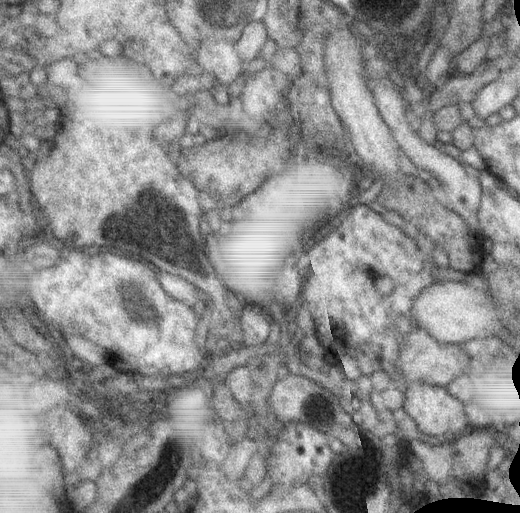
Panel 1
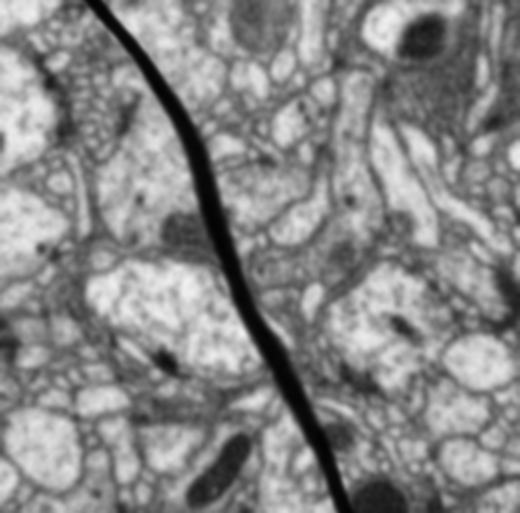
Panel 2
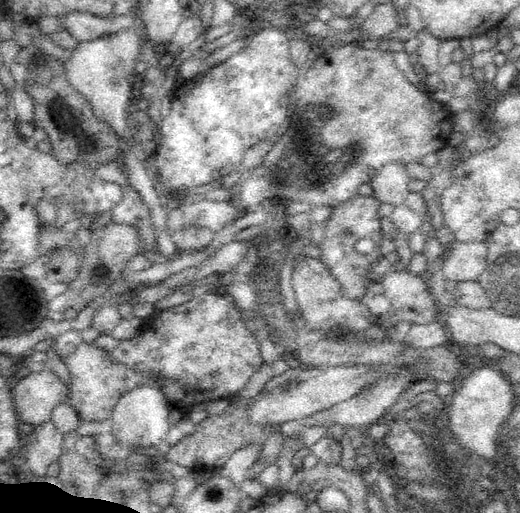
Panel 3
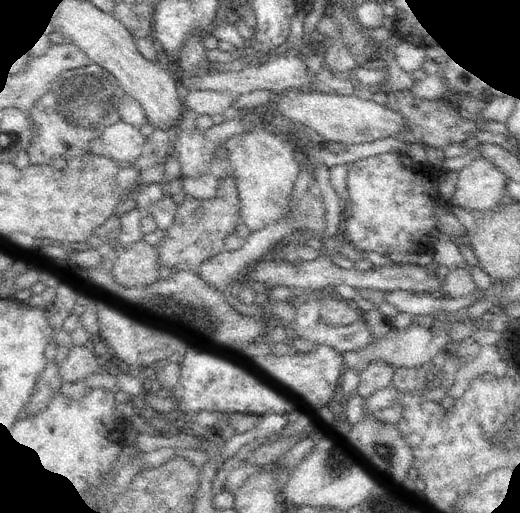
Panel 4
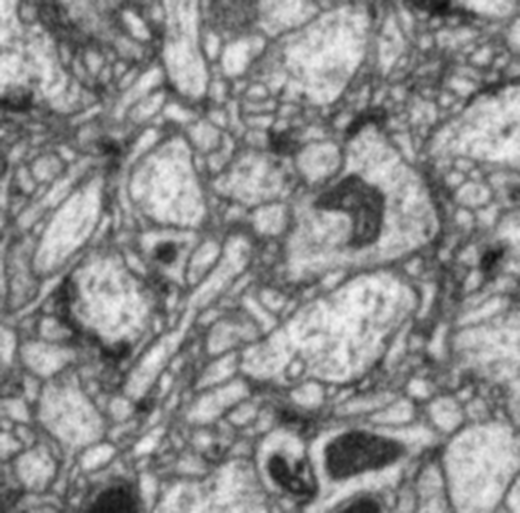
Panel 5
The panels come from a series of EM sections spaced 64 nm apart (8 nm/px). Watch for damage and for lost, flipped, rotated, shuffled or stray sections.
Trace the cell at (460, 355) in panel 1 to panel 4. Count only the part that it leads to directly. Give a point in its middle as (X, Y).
(500, 236)

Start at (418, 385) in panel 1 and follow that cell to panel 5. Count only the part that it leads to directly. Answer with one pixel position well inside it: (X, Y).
(33, 467)

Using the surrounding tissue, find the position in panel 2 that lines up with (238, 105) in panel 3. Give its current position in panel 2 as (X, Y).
(173, 310)

